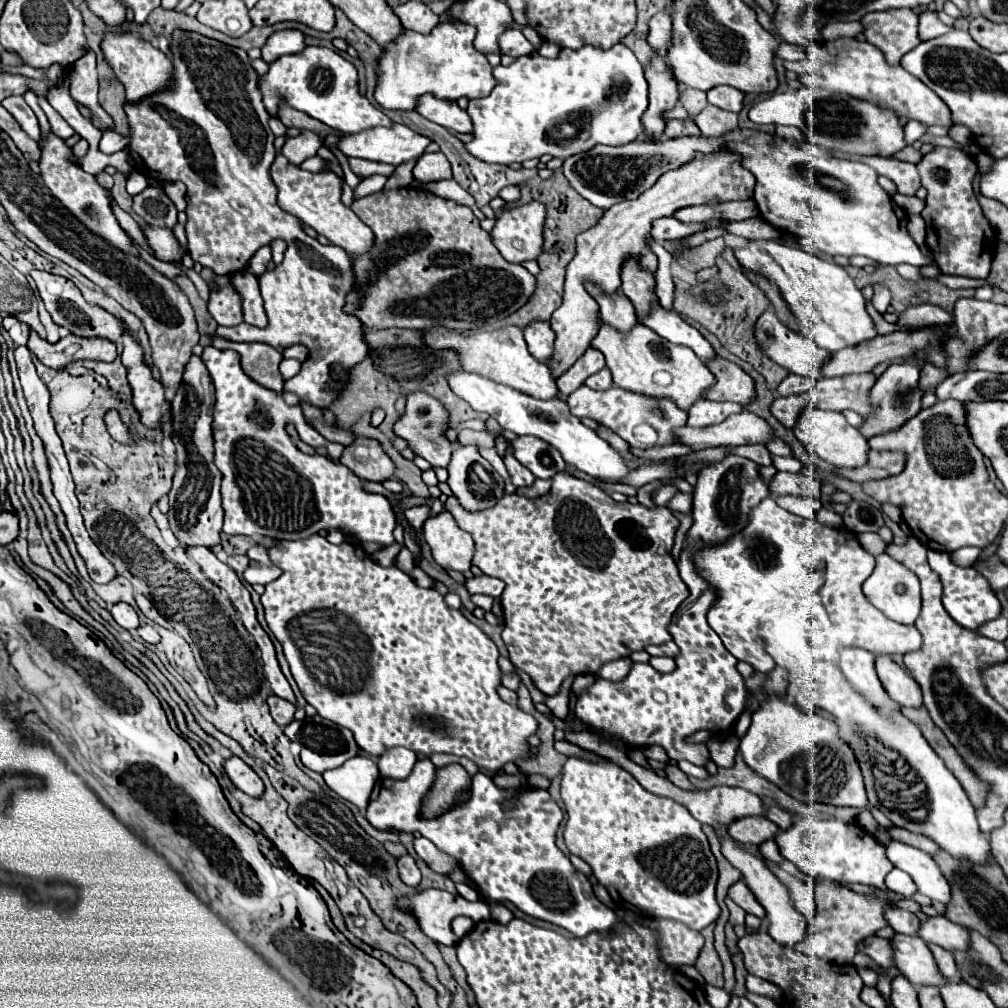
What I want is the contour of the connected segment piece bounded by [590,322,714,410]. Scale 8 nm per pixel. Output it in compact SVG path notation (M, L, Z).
M600 322L600 330L590 346L604 354L606 366L612 372L616 386L634 390L638 394L650 394L654 398L674 398L682 410L688 410L688 406L702 398L704 390L714 384L714 376L690 348L674 346L658 338L658 334L642 324L636 324L628 332L620 332L610 324Z

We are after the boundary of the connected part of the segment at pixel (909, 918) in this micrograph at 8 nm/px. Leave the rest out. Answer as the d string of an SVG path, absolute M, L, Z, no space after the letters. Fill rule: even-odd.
M888 906L888 908L884 910L884 918L886 918L888 926L894 928L896 932L916 934L916 930L918 930L918 918L916 918L912 912L906 912L906 910Z

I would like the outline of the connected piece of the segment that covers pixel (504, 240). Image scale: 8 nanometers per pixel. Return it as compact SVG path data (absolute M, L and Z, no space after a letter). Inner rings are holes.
M530 202L522 208L502 212L490 232L500 254L514 264L536 260L542 250L542 222L546 208L540 202Z

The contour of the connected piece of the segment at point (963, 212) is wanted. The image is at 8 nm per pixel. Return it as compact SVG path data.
M934 148L918 164L922 186L928 190L922 218L926 222L926 246L942 274L986 278L994 254L994 232L972 188L976 160L958 148Z

